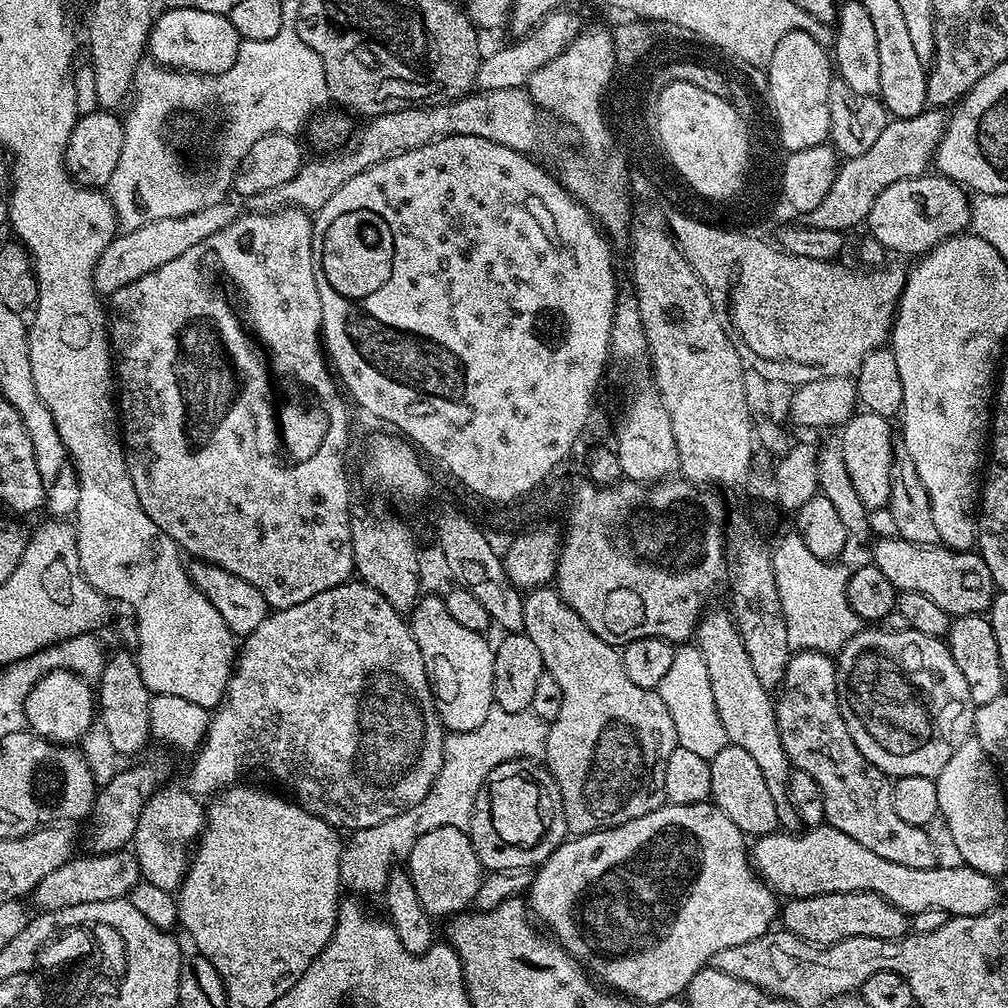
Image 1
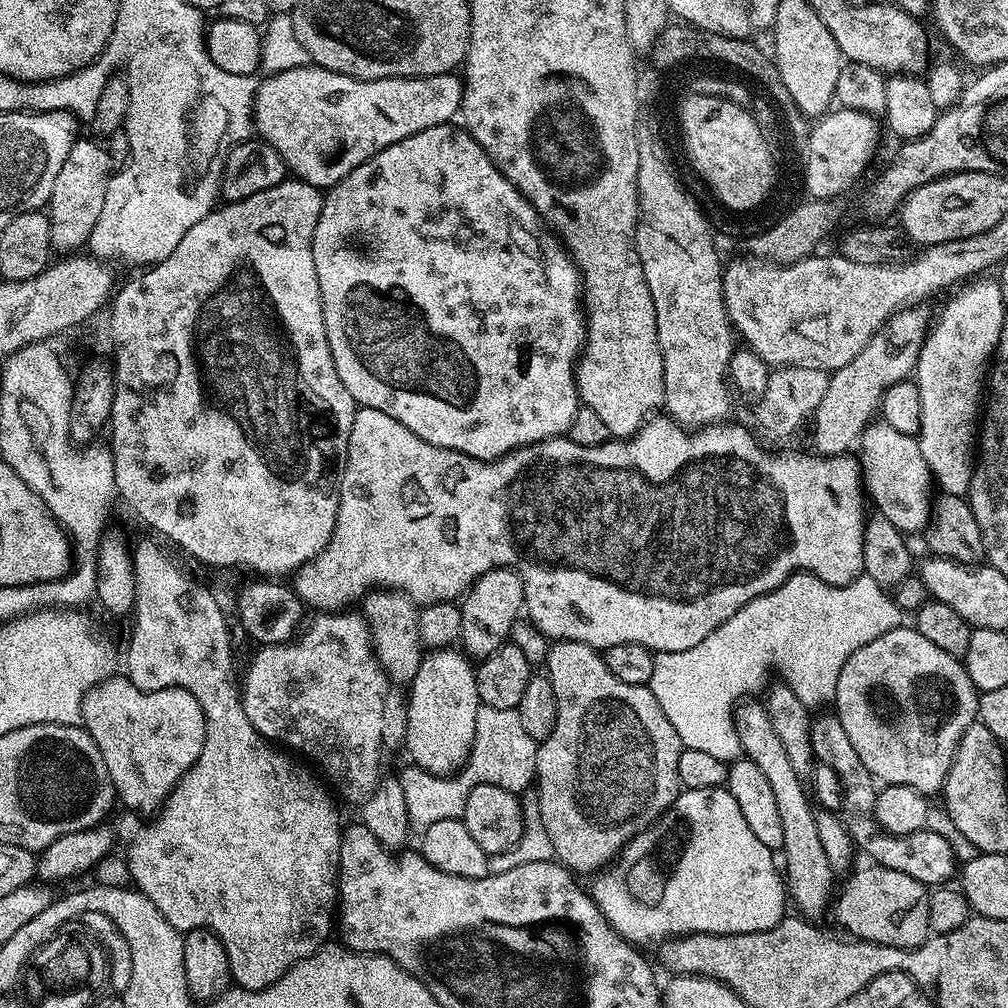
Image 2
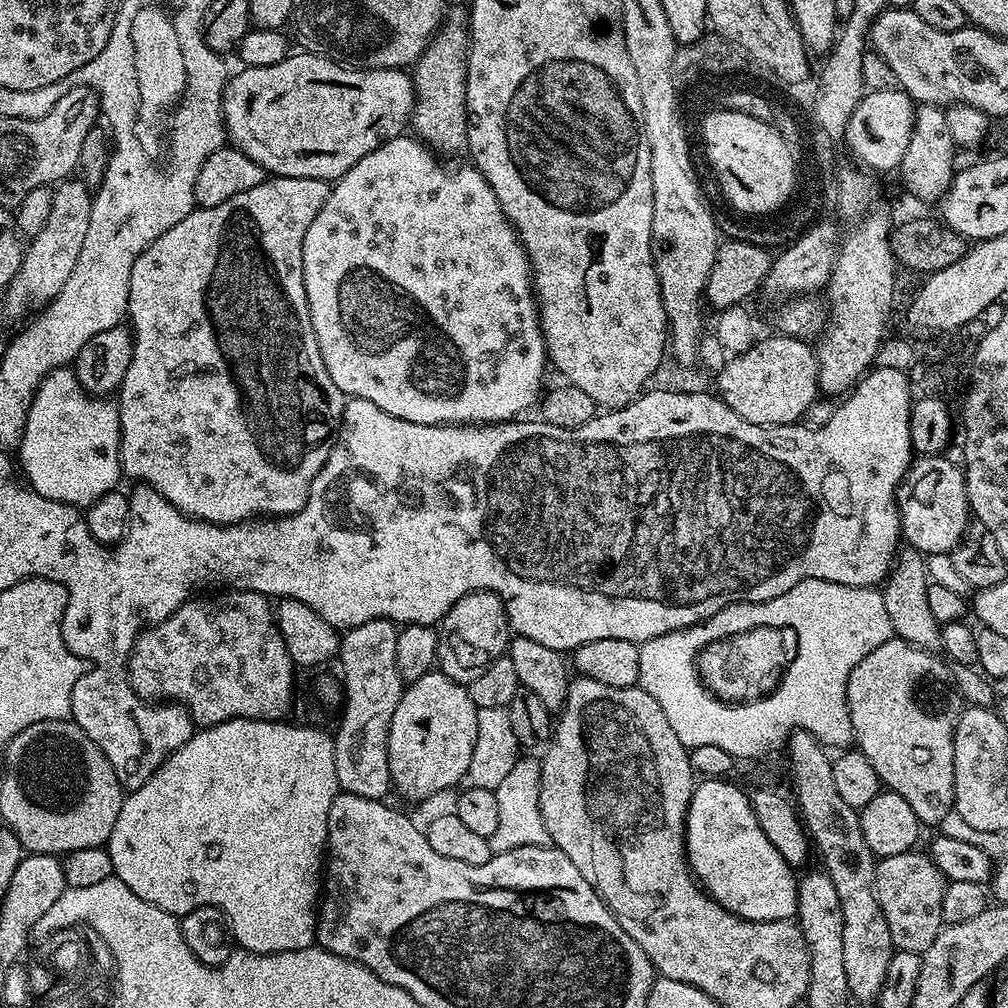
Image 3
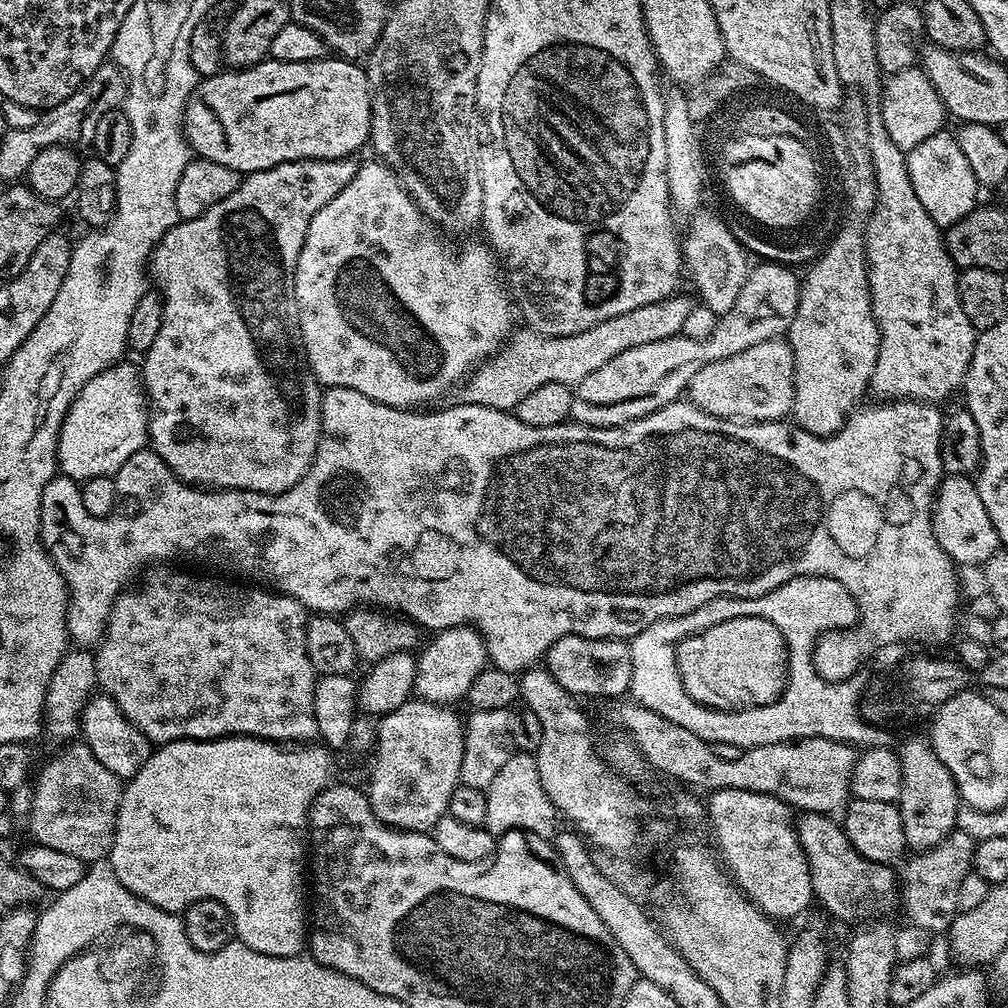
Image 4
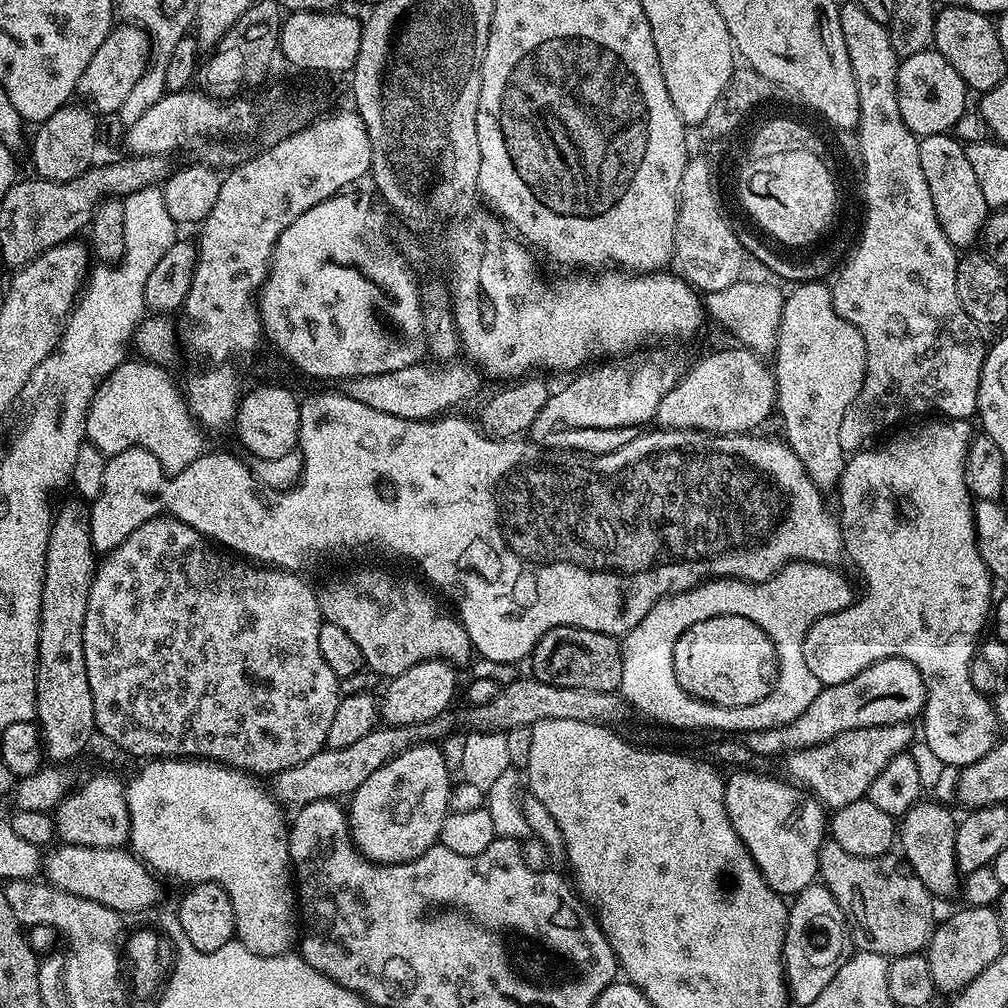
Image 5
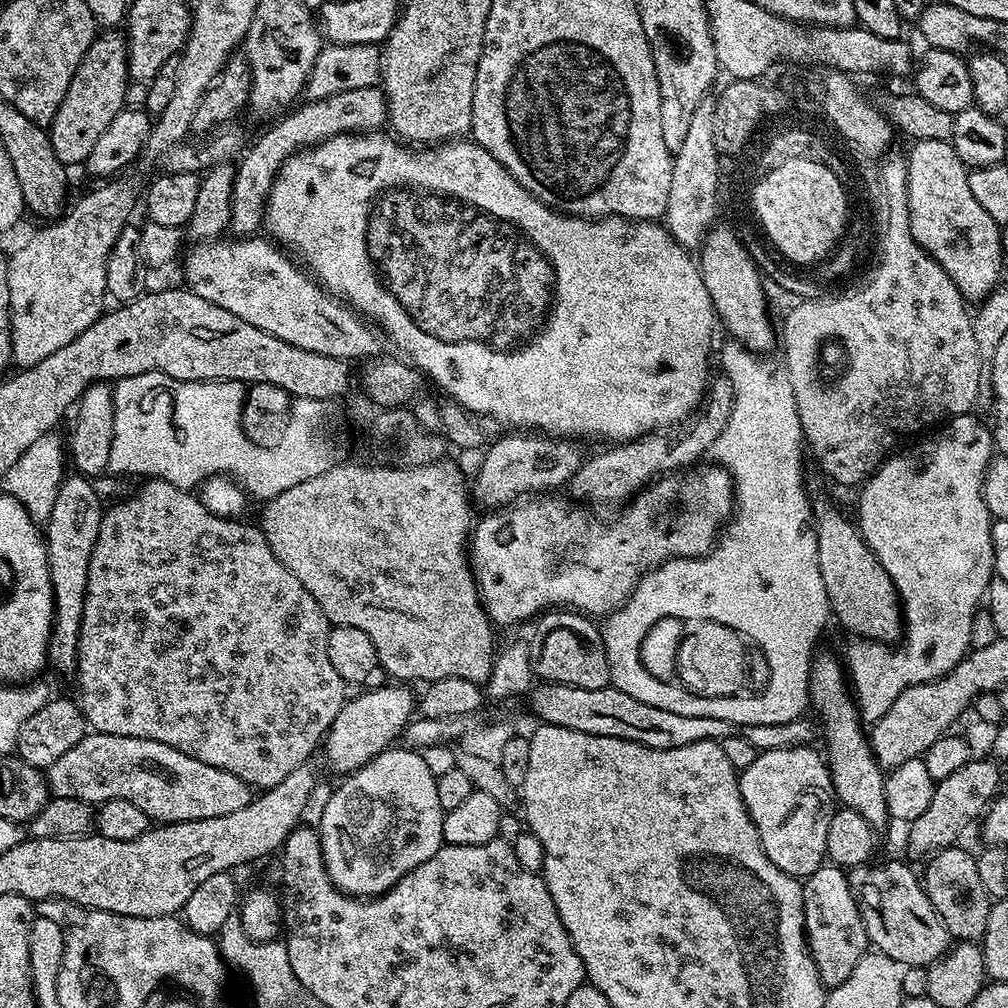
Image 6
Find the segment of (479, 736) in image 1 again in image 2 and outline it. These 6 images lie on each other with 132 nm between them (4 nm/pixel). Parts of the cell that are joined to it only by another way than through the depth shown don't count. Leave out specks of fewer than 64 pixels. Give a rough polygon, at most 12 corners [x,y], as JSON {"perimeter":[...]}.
{"perimeter":[[481,704],[459,772],[399,773],[409,825],[461,819],[474,786],[523,793],[538,742]]}

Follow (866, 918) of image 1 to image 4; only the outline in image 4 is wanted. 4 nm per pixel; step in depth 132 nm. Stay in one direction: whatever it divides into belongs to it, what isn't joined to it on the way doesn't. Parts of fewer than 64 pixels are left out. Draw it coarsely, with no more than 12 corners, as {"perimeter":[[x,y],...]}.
{"perimeter":[[954,830],[907,857],[904,912],[947,933],[977,840]]}

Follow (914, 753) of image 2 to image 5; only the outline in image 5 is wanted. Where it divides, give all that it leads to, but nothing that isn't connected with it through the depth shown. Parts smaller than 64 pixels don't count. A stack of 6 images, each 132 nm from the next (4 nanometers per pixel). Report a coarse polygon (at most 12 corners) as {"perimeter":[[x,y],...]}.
{"perimeter":[[924,798],[898,824],[898,848],[936,898],[957,895],[957,817]]}

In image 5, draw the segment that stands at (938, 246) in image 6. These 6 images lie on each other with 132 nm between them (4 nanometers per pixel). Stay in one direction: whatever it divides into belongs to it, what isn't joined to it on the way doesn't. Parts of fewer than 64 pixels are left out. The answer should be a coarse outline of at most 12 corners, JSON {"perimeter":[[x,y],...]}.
{"perimeter":[[920,140],[934,214],[957,250],[990,215],[965,145]]}

